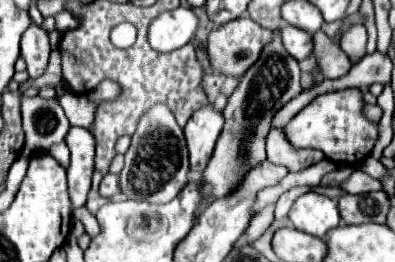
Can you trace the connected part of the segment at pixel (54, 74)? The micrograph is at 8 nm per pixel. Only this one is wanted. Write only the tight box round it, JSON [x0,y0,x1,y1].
[24,48,62,88]

